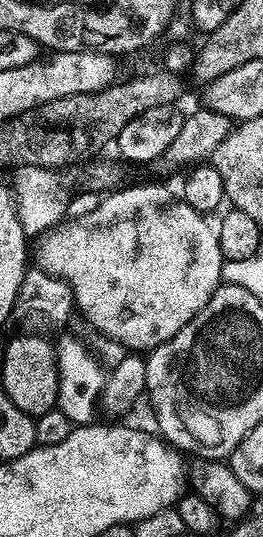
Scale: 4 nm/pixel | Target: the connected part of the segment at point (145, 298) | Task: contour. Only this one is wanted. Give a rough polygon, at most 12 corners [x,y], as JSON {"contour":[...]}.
{"contour":[[127,186],[40,244],[98,333],[170,340],[221,285],[219,232]]}

